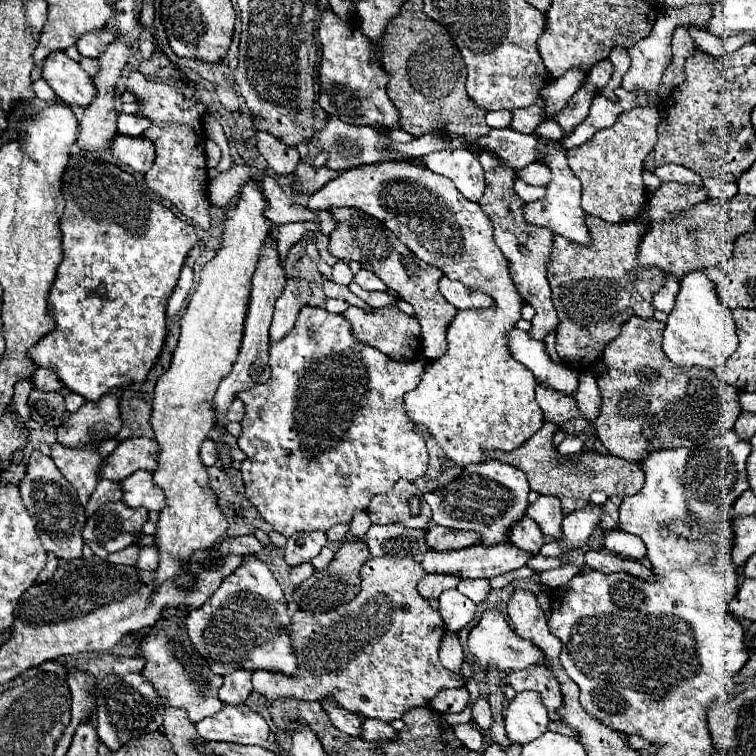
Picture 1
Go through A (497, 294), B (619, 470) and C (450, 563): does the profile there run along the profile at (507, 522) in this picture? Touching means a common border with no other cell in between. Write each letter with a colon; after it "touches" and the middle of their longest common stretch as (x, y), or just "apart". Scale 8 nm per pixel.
A: touches (476, 463)
B: touches (516, 468)
C: touches (494, 544)

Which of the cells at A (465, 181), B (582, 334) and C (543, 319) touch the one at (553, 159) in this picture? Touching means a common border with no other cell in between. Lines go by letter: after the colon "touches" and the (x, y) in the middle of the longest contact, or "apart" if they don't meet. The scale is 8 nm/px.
A: apart
B: touches (579, 242)
C: touches (536, 224)

